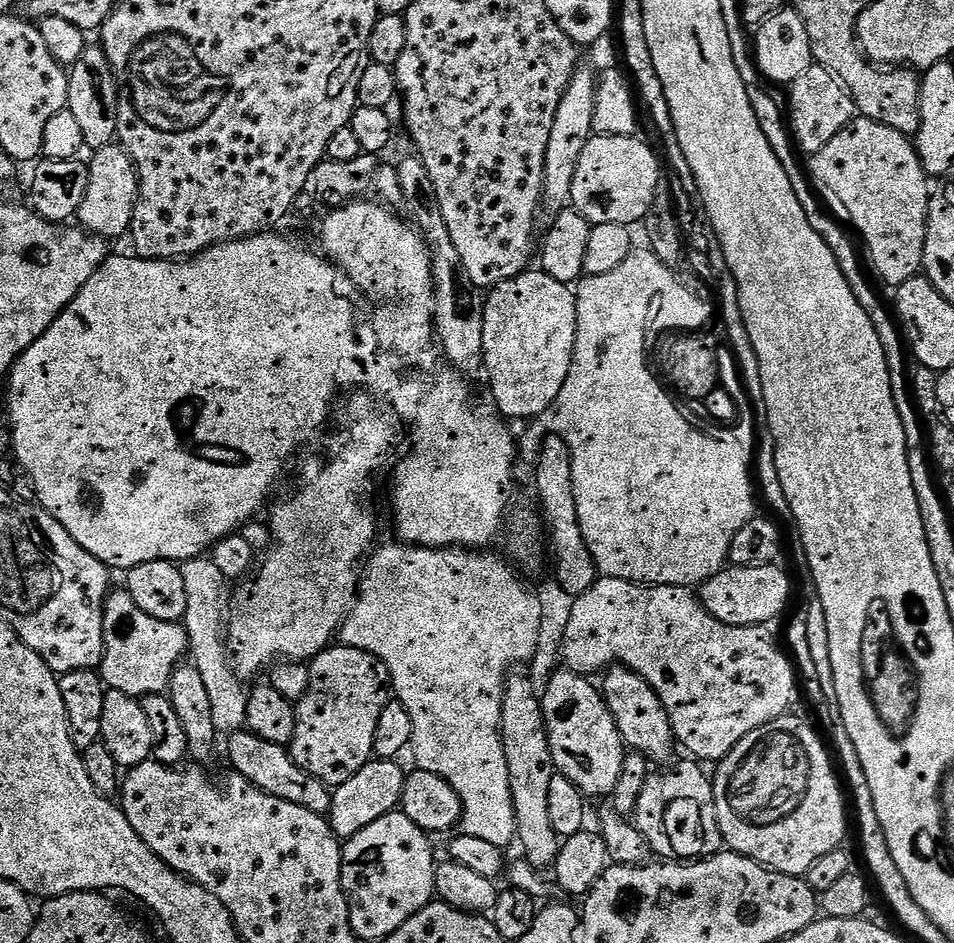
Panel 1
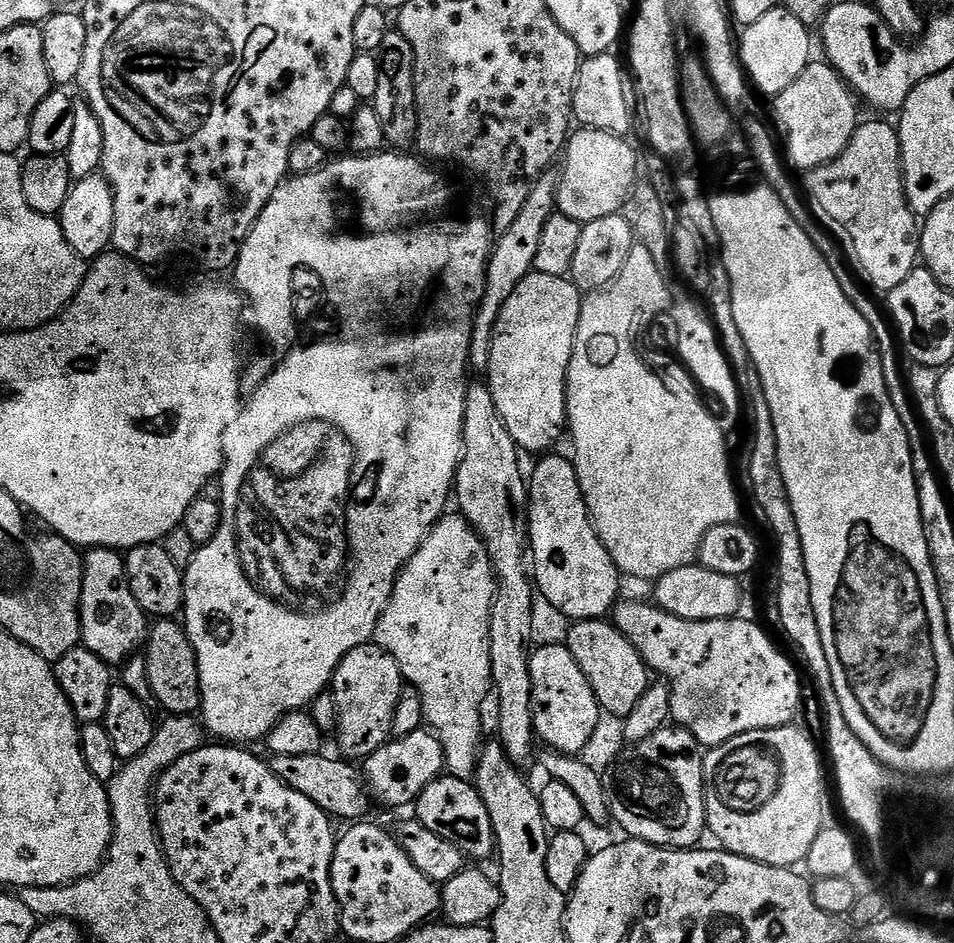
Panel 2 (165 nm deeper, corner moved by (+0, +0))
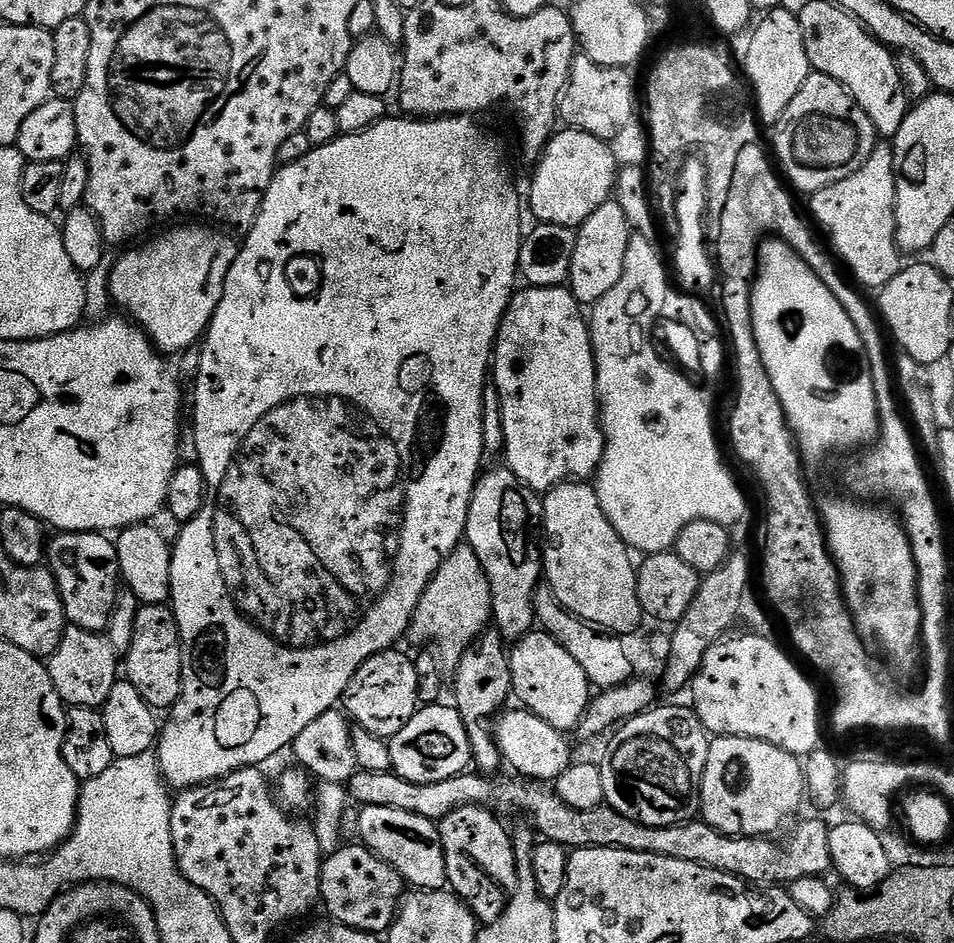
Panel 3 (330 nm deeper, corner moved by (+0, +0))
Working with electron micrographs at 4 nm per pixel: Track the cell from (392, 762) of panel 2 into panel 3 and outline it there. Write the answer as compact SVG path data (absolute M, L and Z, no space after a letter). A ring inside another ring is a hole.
M444 702L425 704L417 708L414 718L410 718L410 722L406 722L406 726L402 726L402 730L398 730L398 734L388 740L388 745L392 771L397 776L406 778L406 782L422 782L423 784L446 782L446 778L454 778L461 772L469 771L472 764L472 747L470 738L466 734L466 726L456 707L448 705L447 708Z

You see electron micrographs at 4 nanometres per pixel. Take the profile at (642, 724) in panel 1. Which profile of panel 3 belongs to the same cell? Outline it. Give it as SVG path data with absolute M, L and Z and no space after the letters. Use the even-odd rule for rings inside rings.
M547 586L537 588L534 594L534 614L536 624L545 634L554 638L554 642L558 642L558 646L562 646L566 650L566 654L570 654L570 658L574 658L574 662L578 662L578 666L582 666L582 670L586 670L589 685L596 687L597 684L597 689L603 690L617 688L627 680L633 679L634 673L629 660L625 657L625 651L622 650L621 637L604 628L598 628L594 624L588 624L573 612L567 612L558 603L551 588Z

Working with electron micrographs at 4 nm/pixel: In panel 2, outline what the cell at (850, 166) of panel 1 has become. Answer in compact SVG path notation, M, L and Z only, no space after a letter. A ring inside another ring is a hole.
M880 120L861 123L839 158L812 169L803 180L807 203L841 241L848 243L849 250L856 255L858 272L860 267L861 274L881 294L902 286L918 266L920 237L918 217L904 193L899 131Z

